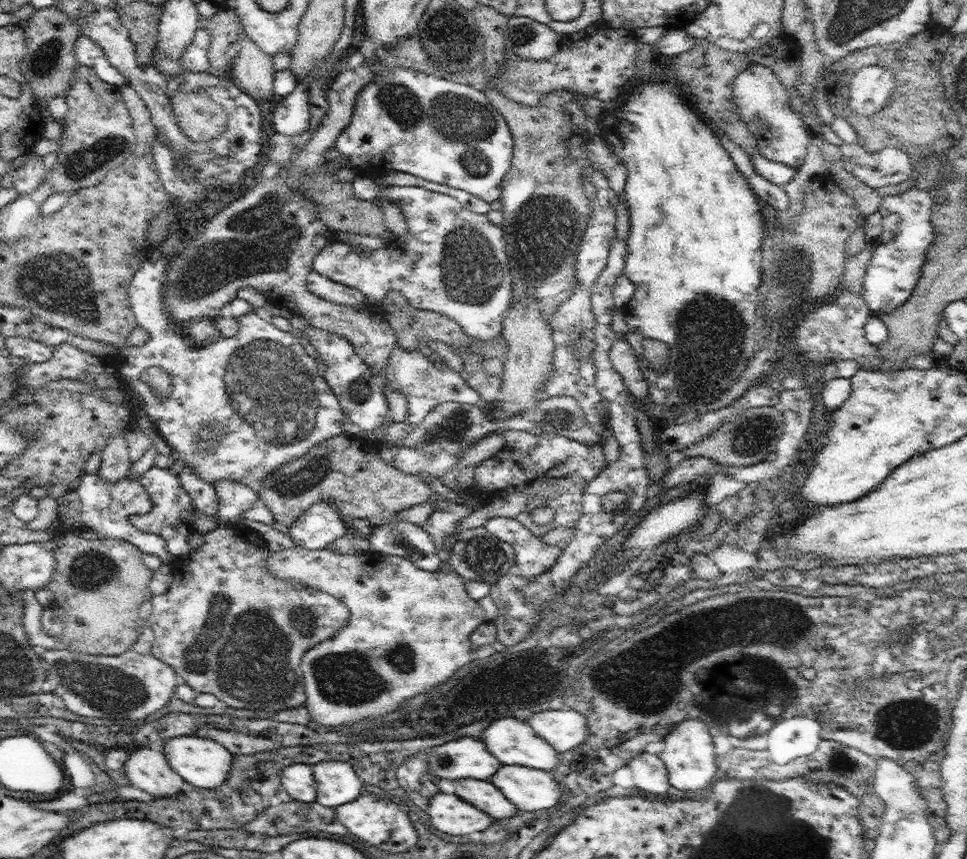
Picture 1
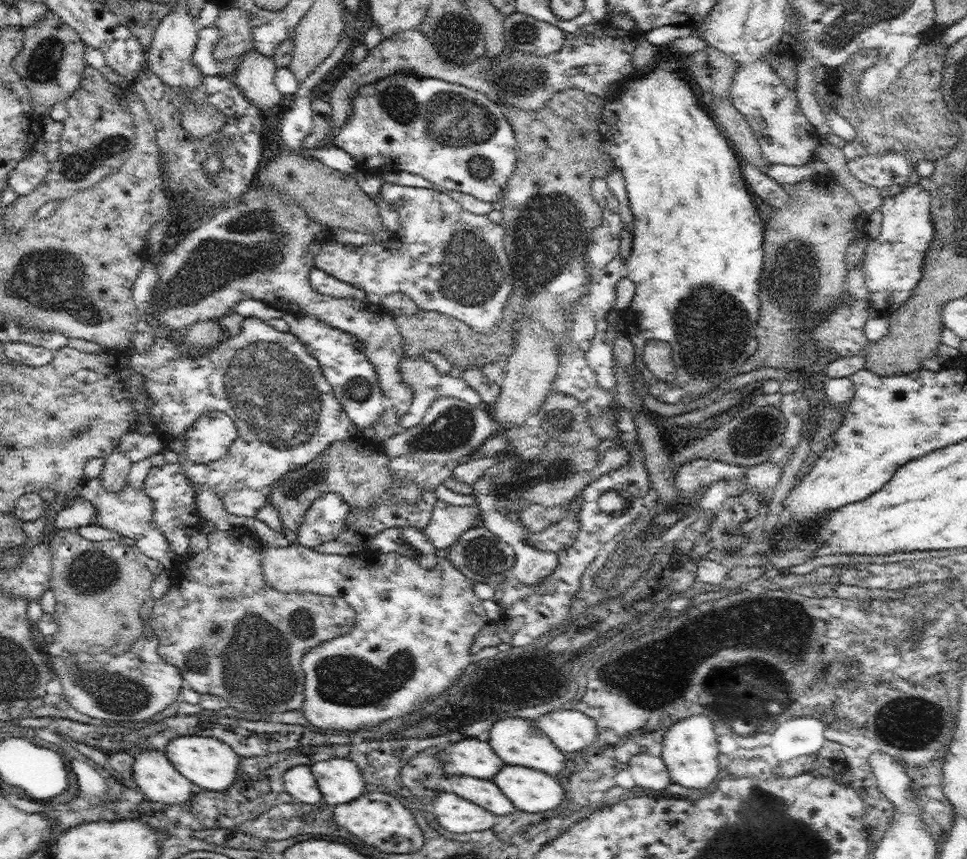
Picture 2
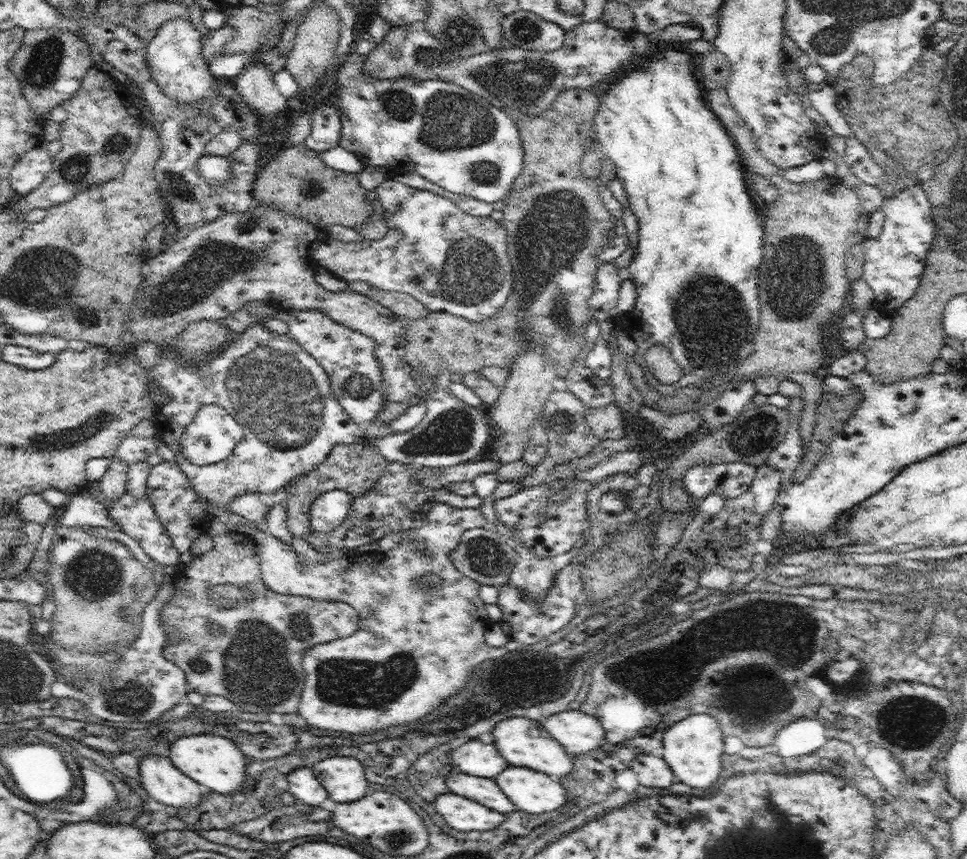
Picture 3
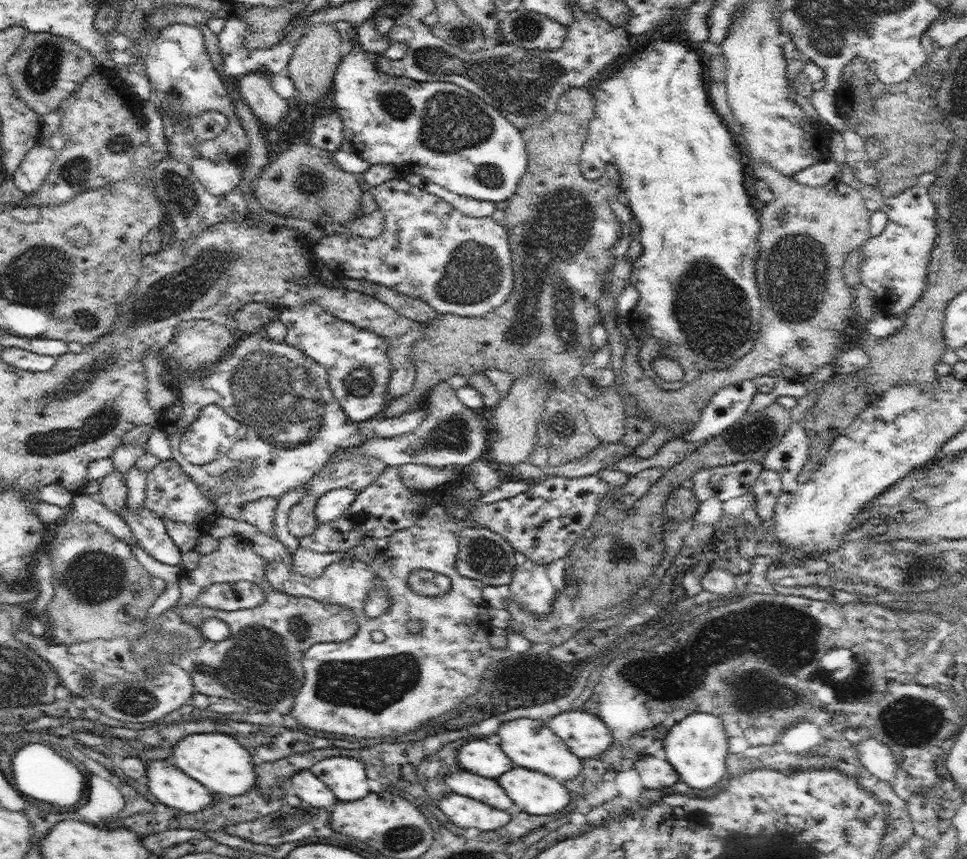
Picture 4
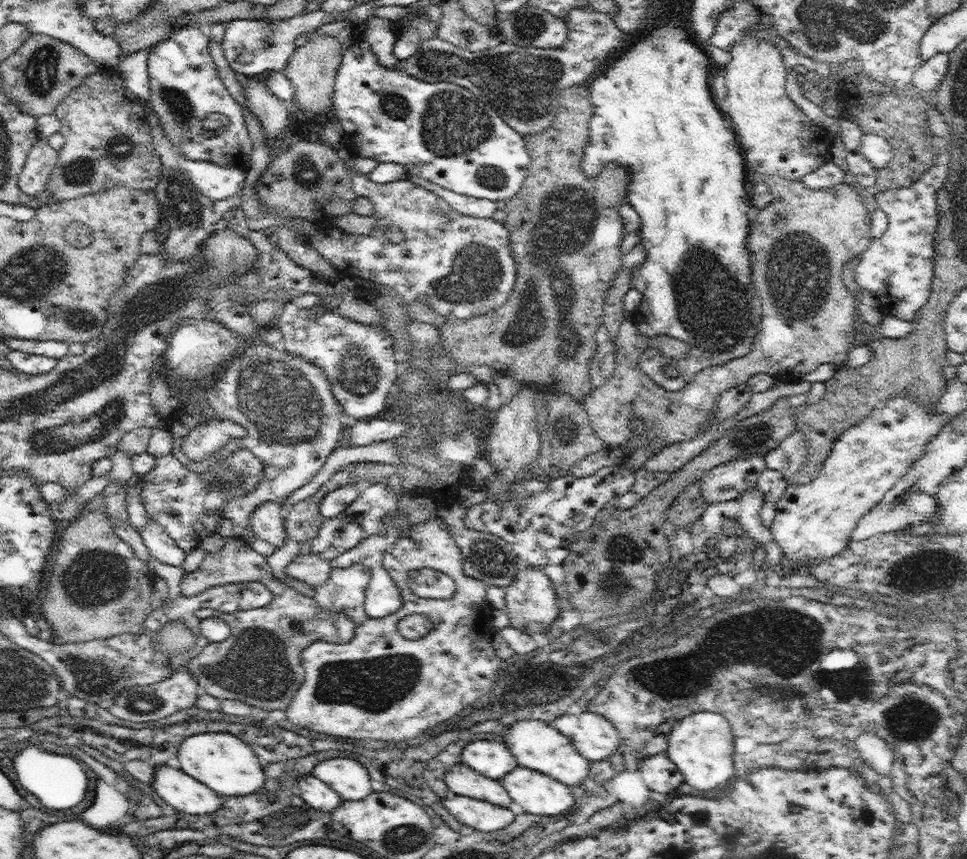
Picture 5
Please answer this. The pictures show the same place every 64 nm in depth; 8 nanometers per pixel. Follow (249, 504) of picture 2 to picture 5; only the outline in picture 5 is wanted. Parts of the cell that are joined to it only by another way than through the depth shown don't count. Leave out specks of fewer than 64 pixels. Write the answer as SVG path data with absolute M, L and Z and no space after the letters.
M270 500L256 507L249 517L253 531L278 549L286 544L287 535L282 512L282 505Z

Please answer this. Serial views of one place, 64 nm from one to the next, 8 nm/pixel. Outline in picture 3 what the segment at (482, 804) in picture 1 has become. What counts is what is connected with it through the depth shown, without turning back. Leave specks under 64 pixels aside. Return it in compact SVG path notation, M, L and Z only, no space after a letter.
M452 770L446 778L446 784L451 793L475 800L478 804L484 804L490 810L496 810L502 814L516 810L514 804L502 794L502 790L498 788L498 784L494 780L488 780L488 778L484 780L484 778L463 773Z

